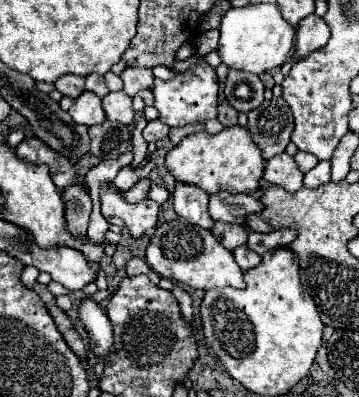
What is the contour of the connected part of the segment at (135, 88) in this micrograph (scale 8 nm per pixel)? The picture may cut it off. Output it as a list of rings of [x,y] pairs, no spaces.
[[[127,67],[123,73],[121,73],[121,79],[123,79],[123,91],[129,95],[129,97],[135,97],[139,91],[153,91],[153,81],[155,81],[155,75],[151,69],[141,69],[141,67]]]

